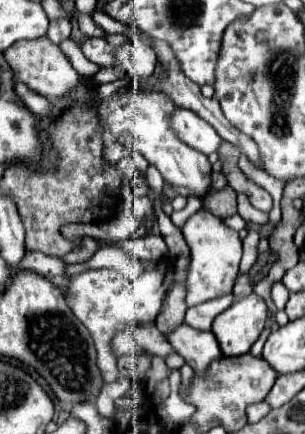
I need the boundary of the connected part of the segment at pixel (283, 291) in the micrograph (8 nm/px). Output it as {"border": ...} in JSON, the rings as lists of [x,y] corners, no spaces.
{"border":[[[275,282],[275,284],[273,284],[273,288],[271,288],[271,298],[273,298],[277,310],[283,310],[283,308],[285,308],[287,298],[289,298],[289,290],[285,288],[283,282]]]}

